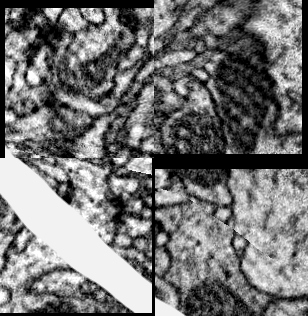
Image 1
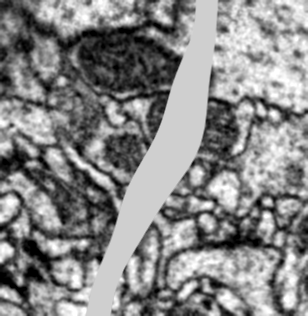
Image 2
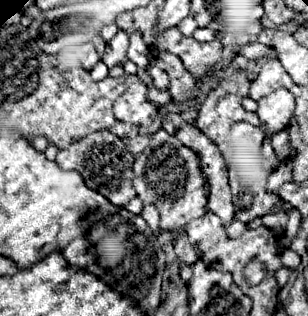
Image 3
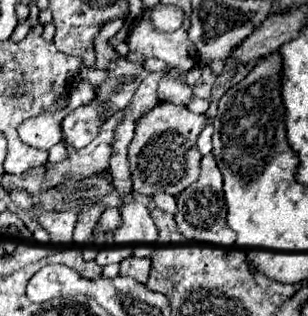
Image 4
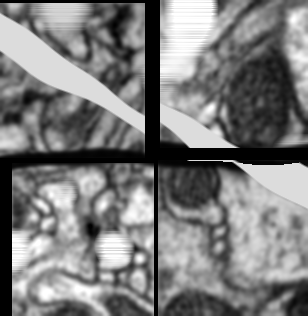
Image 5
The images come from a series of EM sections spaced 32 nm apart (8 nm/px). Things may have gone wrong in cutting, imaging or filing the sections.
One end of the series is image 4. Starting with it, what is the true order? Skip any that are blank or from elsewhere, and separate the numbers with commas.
4, 3, 5, 2, 1

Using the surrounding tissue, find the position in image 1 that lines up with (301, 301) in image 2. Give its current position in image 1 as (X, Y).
(31, 298)

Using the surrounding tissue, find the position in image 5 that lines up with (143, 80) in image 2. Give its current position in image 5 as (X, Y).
(244, 134)

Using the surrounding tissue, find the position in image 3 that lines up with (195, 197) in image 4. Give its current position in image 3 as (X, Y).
(118, 170)

